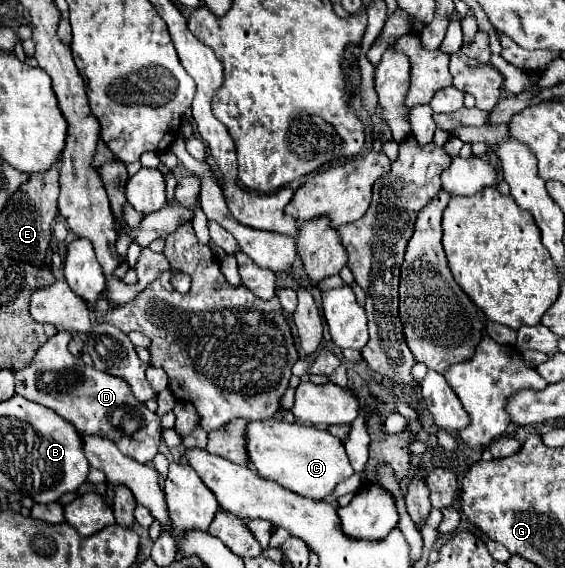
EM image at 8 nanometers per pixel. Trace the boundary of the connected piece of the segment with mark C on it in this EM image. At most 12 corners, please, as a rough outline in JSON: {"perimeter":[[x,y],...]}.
{"perimeter":[[249,423],[253,471],[309,499],[355,473],[339,437]]}

